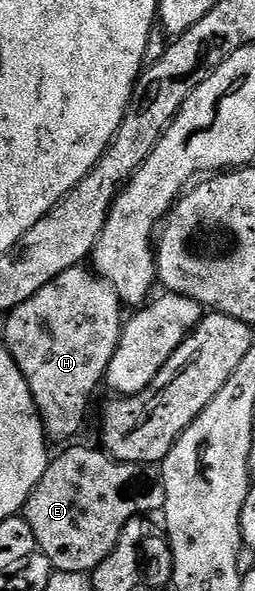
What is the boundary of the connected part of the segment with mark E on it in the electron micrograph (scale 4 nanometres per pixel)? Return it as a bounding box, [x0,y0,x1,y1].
[22,448,164,573]

